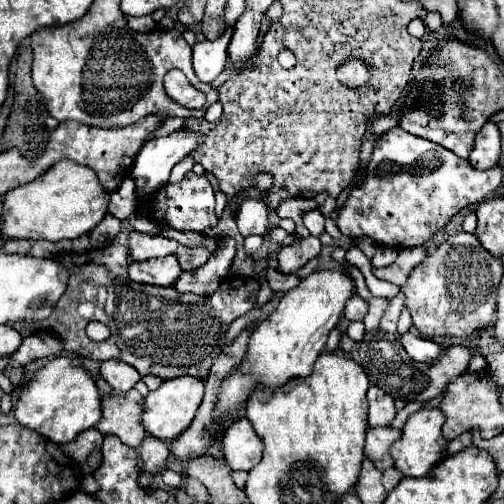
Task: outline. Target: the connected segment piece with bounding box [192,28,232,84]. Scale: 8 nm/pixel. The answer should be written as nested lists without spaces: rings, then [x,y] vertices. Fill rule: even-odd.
[[[226,28],[218,40],[202,40],[192,46],[192,66],[198,80],[210,84],[224,70],[224,52],[228,50],[232,28]]]

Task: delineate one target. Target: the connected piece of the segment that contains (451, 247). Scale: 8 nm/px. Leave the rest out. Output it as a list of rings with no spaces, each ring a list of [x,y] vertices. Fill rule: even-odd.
[[[468,232],[452,234],[448,236],[436,252],[424,258],[418,266],[412,268],[406,284],[400,288],[400,292],[406,296],[404,306],[412,314],[412,322],[418,328],[418,332],[424,338],[436,338],[436,336],[470,336],[476,330],[482,330],[494,322],[494,312],[496,312],[496,288],[502,280],[502,262],[490,252],[482,248],[478,238]]]

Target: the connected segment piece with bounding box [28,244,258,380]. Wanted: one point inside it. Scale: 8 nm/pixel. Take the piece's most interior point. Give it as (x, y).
(159, 331)

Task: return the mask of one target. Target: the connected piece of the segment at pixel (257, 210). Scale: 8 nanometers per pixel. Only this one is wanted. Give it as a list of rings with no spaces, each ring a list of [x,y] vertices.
[[[244,200],[242,208],[236,214],[236,220],[240,222],[242,236],[264,236],[268,232],[268,208],[264,200]]]

